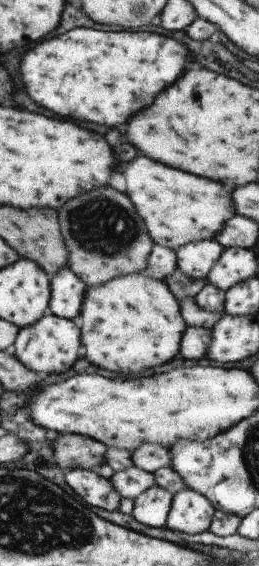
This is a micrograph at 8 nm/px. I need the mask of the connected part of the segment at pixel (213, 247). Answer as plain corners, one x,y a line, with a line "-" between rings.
215,239
184,244
175,251
176,266
189,278
205,280
223,249

